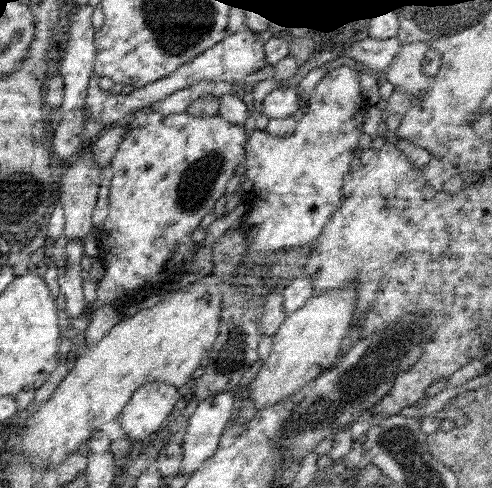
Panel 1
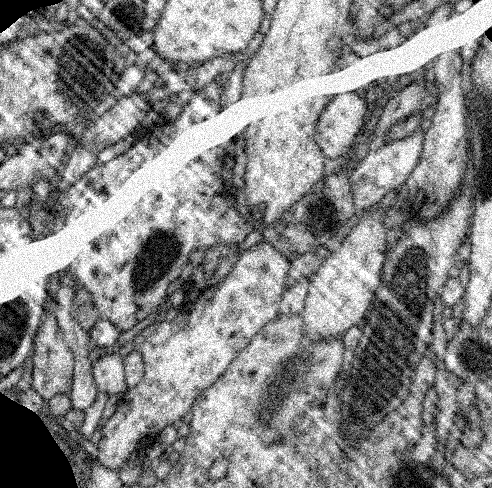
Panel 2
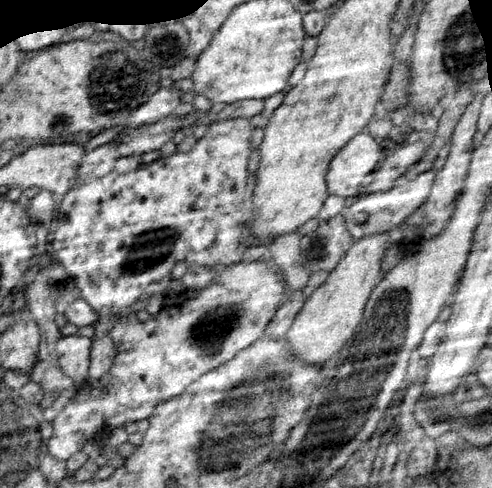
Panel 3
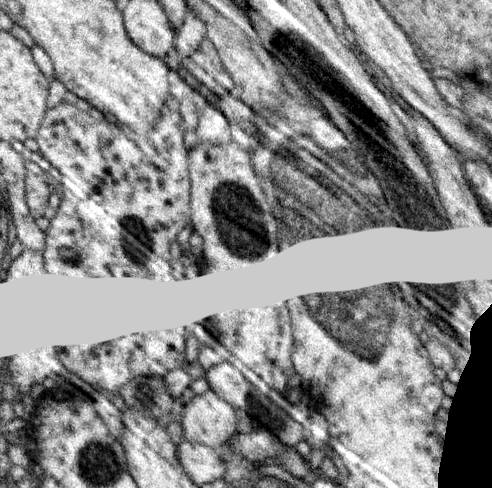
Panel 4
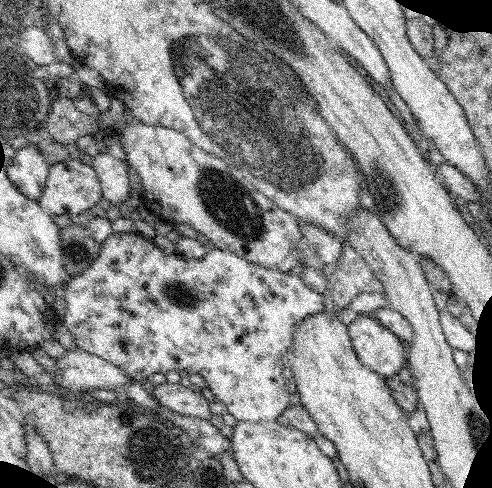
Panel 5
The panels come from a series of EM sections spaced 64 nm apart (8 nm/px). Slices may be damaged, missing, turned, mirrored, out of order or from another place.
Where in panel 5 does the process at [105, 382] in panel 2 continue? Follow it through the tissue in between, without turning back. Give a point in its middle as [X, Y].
[72, 187]

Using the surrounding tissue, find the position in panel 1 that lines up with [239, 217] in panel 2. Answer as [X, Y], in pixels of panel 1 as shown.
[192, 286]

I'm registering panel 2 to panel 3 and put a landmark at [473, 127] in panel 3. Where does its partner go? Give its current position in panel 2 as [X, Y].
[456, 67]

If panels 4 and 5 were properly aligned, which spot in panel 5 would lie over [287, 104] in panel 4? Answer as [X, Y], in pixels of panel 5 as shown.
[340, 186]

